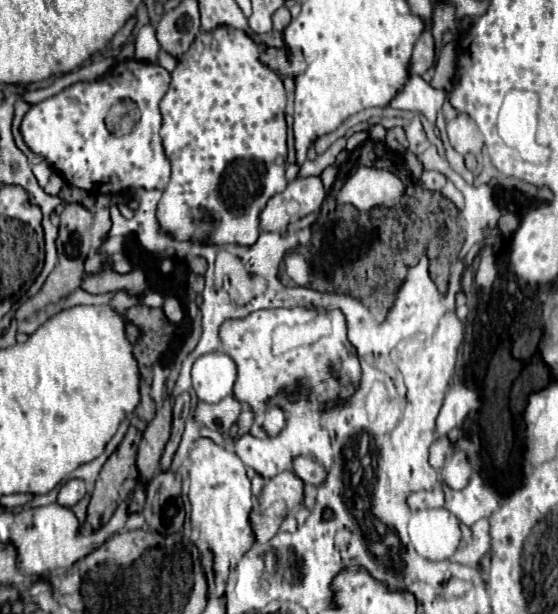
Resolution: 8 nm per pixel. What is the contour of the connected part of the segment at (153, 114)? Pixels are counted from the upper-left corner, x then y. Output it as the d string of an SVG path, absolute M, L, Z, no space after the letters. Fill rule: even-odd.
M140 60L120 66L128 66L128 70L112 70L112 74L94 82L76 82L60 94L34 104L20 126L26 144L36 154L44 156L70 186L88 190L92 196L110 196L136 188L164 190L170 180L170 164L158 134L162 120L158 104L170 86L170 72ZM124 98L140 106L140 122L132 134L116 138L108 132L104 118Z

